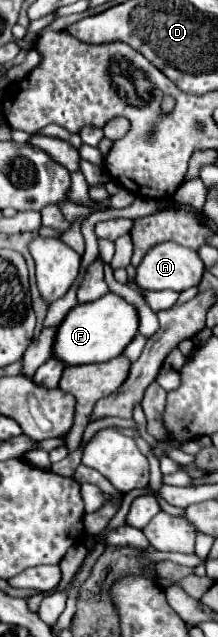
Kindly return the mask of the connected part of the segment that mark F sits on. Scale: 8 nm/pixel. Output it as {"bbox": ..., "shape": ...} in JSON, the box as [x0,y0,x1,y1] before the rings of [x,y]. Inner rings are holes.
{"bbox":[52,291,138,367],"shape":[[[108,291],[104,297],[100,297],[92,303],[76,305],[64,317],[64,321],[56,329],[56,337],[54,337],[54,345],[52,345],[52,357],[62,361],[66,367],[104,363],[108,359],[118,357],[136,333],[138,333],[136,309],[130,303],[126,303],[120,295]]]}

